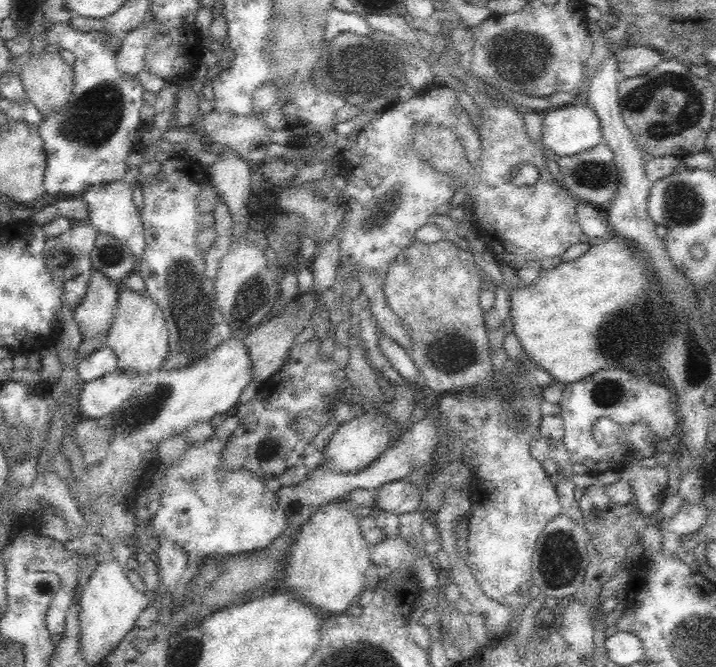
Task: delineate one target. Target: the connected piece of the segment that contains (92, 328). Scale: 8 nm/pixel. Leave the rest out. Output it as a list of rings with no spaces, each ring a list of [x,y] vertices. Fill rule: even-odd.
[[[91,269],[89,272],[86,295],[74,310],[74,318],[83,339],[108,332],[119,298],[116,285],[102,271]]]

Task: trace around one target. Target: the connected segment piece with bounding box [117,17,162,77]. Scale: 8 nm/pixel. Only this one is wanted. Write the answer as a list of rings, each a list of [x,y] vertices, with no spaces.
[[[147,17],[144,25],[136,30],[130,30],[117,49],[117,67],[124,74],[136,77],[143,69],[145,52],[152,39],[162,30],[153,24],[153,19]]]

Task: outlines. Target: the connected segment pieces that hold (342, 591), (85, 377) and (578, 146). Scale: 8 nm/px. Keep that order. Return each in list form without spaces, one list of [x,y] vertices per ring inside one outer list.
[[[339,499],[328,502],[326,506],[320,506],[296,534],[296,538],[290,546],[288,564],[280,572],[280,577],[283,577],[288,593],[299,597],[302,602],[314,609],[336,614],[347,611],[351,604],[360,599],[362,591],[369,586],[369,579],[364,575],[364,572],[371,566],[371,551],[360,530],[357,513],[350,512],[346,507],[349,503],[352,504],[351,501]]]
[[[106,344],[77,362],[78,378],[81,382],[92,382],[106,374],[116,372],[118,357]]]
[[[562,106],[546,112],[541,132],[542,146],[558,158],[572,157],[602,142],[599,118],[586,106]]]

